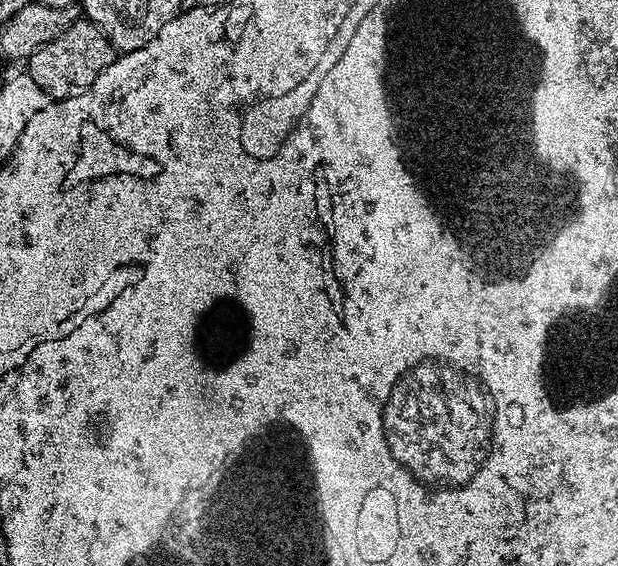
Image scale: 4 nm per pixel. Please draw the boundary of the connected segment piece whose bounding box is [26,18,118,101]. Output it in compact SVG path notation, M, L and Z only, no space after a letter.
M87 18L75 20L54 42L42 46L28 57L26 71L44 93L53 101L65 100L67 96L77 96L85 88L90 88L94 78L117 58L117 51L111 42L98 30L98 26Z

